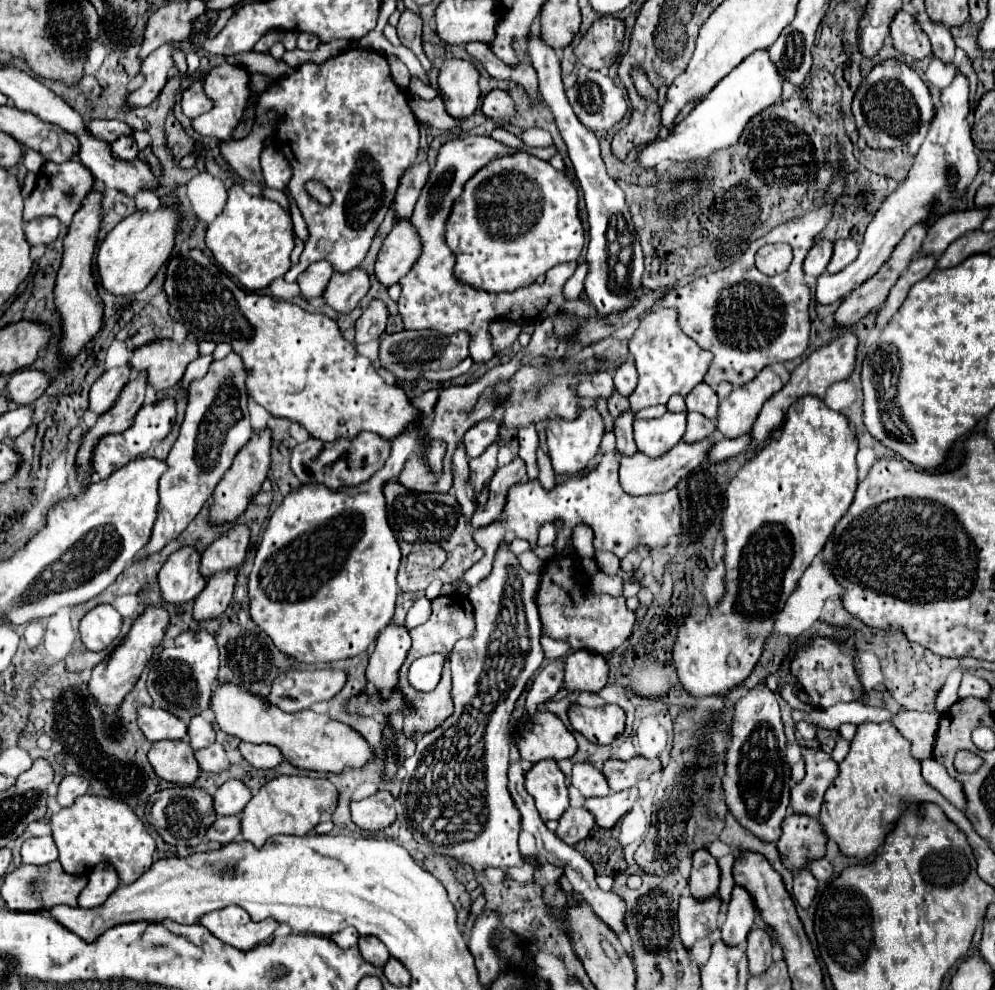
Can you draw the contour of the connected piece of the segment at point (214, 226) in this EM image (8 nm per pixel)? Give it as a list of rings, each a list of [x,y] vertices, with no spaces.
[[[239,184],[229,188],[229,198],[223,212],[209,224],[205,234],[207,248],[215,260],[233,274],[247,290],[257,292],[267,288],[275,278],[285,276],[291,268],[291,252],[295,248],[293,222],[289,212],[273,200],[247,194]]]

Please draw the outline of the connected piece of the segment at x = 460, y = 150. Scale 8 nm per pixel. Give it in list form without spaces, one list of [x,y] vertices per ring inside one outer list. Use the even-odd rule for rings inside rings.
[[[467,136],[461,140],[449,140],[439,148],[439,156],[437,156],[437,164],[429,174],[427,186],[423,188],[423,194],[419,196],[419,202],[413,210],[411,222],[413,226],[417,226],[417,218],[447,218],[451,212],[451,206],[455,202],[455,198],[461,194],[463,184],[483,166],[487,166],[491,160],[495,158],[503,158],[503,156],[513,156],[517,154],[519,148],[511,148],[505,146],[503,142],[493,140],[491,136]]]

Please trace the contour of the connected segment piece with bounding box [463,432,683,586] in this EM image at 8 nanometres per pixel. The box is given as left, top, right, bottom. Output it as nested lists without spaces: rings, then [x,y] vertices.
[[[605,432],[599,452],[601,456],[593,470],[585,472],[581,478],[571,476],[563,484],[557,484],[553,490],[545,490],[537,480],[527,480],[523,484],[511,486],[511,490],[507,492],[507,502],[503,506],[501,516],[495,522],[491,522],[487,528],[479,528],[473,532],[473,540],[481,548],[485,548],[485,556],[471,570],[467,570],[463,580],[469,586],[477,586],[483,578],[487,578],[492,570],[499,542],[503,540],[507,530],[517,532],[517,538],[527,540],[533,550],[539,528],[555,520],[563,522],[563,530],[557,532],[557,540],[553,544],[555,556],[563,556],[567,550],[573,550],[571,536],[573,536],[573,528],[579,526],[579,522],[593,530],[595,550],[611,552],[619,560],[623,560],[627,552],[633,552],[639,546],[647,546],[649,550],[655,550],[655,548],[667,546],[669,538],[679,536],[683,532],[683,524],[681,524],[681,500],[679,500],[677,488],[657,496],[629,496],[621,490],[617,480],[619,454],[615,448],[613,432]]]

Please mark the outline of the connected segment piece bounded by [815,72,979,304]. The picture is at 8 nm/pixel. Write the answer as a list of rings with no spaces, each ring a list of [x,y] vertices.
[[[961,72],[955,74],[953,82],[941,90],[941,108],[937,108],[929,132],[925,136],[925,142],[921,144],[915,164],[909,170],[909,176],[897,186],[897,190],[883,200],[879,212],[869,222],[865,230],[865,240],[859,250],[859,258],[843,268],[839,274],[821,274],[817,280],[815,298],[821,304],[833,304],[835,300],[847,296],[853,288],[857,288],[861,282],[871,278],[891,256],[897,242],[905,236],[905,232],[919,222],[925,222],[929,218],[931,210],[937,210],[939,214],[947,214],[955,210],[961,194],[967,190],[971,180],[977,174],[977,154],[975,144],[971,140],[971,126],[969,126],[969,80]]]

